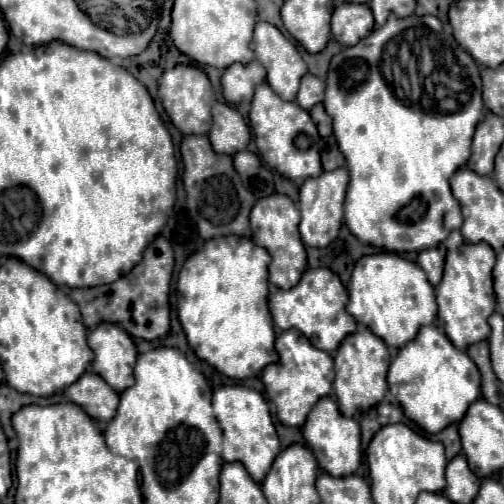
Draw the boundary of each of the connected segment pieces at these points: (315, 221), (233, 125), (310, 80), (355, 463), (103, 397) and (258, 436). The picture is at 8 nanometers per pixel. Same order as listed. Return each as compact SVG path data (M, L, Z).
M337 168L331 172L323 172L317 178L307 178L299 190L299 210L301 210L301 240L309 246L315 248L325 248L329 246L341 228L343 220L343 200L349 184L349 174L345 168Z
M217 102L213 106L213 126L209 130L209 140L215 152L233 156L247 148L251 140L251 132L243 116L235 108Z
M305 74L295 100L301 108L311 110L315 104L323 102L323 94L325 94L325 84L319 78L315 78L313 74Z
M331 396L321 398L315 408L309 412L307 422L303 426L303 436L307 446L315 454L319 466L331 476L349 476L361 464L361 430L359 423L351 417L343 416L337 408L337 402Z
M85 372L65 390L67 400L79 404L93 420L109 422L119 406L119 394L95 372Z
M221 386L217 390L211 389L211 408L215 420L219 420L219 428L223 428L223 460L241 462L251 478L255 482L261 482L267 474L267 468L271 468L275 456L281 450L265 398L253 388Z

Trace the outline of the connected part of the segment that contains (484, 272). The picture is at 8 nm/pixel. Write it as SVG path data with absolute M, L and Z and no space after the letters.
M463 242L459 248L449 250L443 266L443 280L435 288L437 294L437 326L447 334L447 338L465 350L475 342L487 340L491 328L487 318L495 310L495 294L491 288L491 264L495 264L495 252L487 242Z

